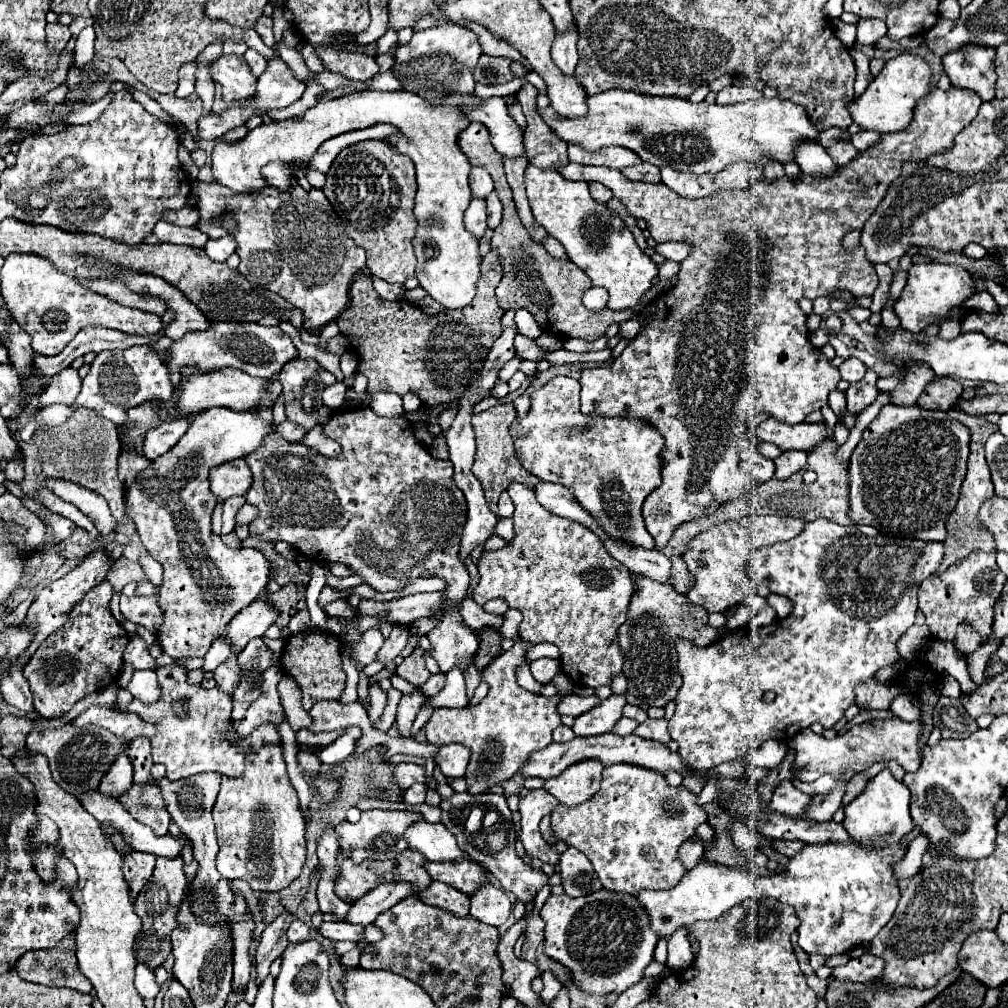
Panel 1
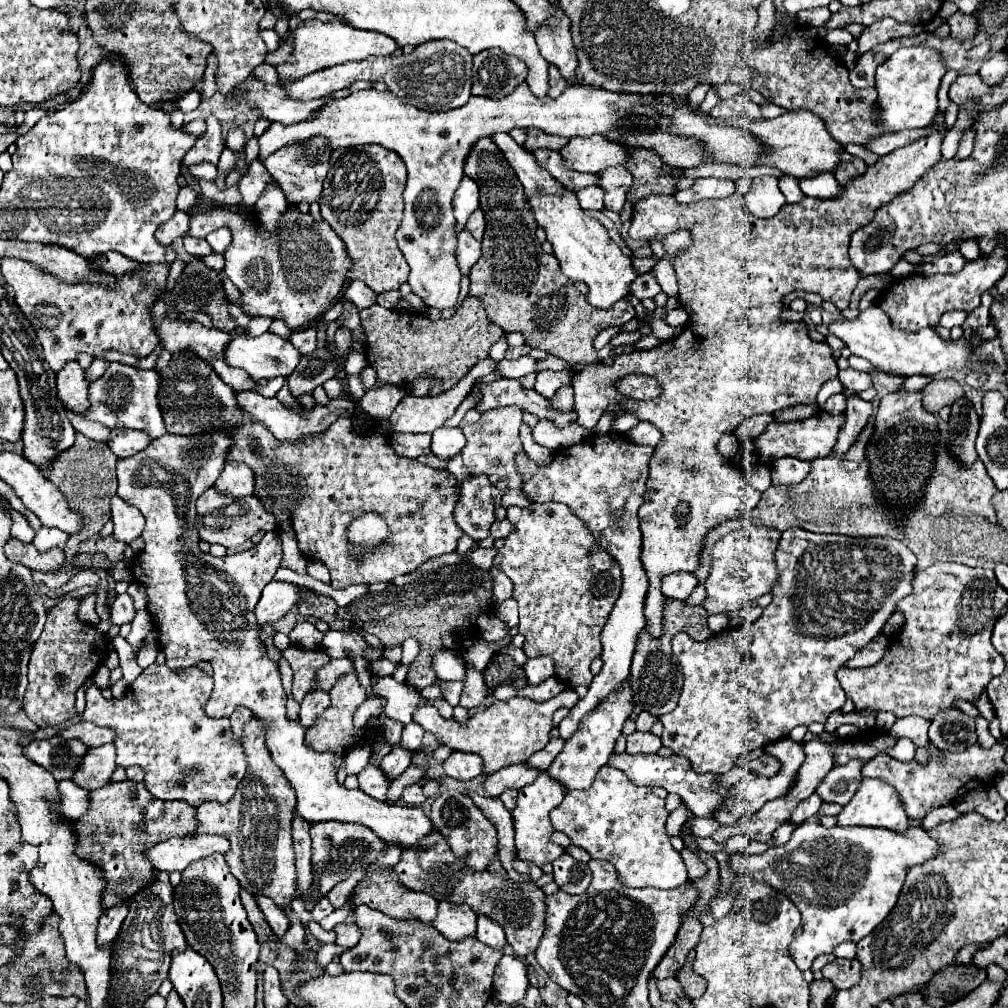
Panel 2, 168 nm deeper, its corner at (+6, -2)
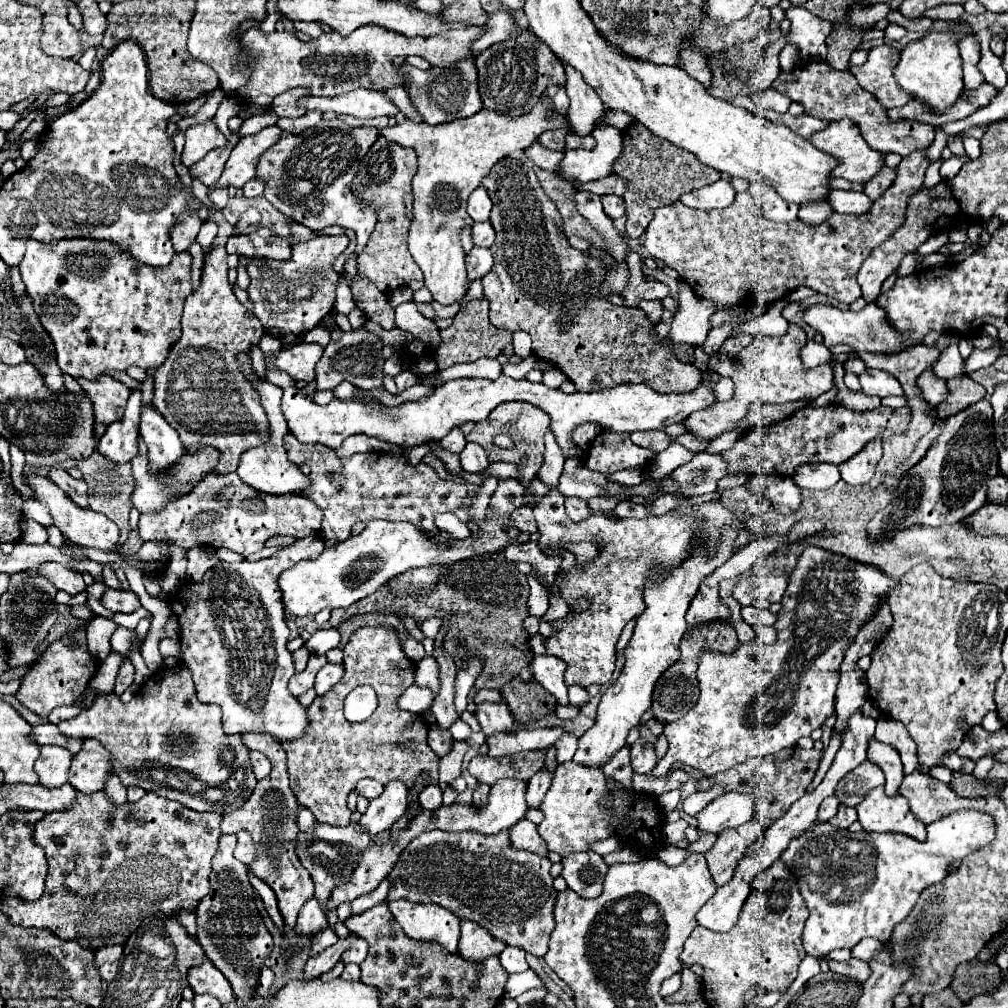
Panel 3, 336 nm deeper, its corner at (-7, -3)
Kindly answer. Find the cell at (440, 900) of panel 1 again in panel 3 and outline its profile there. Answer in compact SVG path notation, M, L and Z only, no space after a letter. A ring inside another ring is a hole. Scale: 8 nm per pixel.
M461 919L461 937L459 937L459 953L469 961L481 961L489 955L499 955L505 949L501 939L495 939L481 925L471 919Z

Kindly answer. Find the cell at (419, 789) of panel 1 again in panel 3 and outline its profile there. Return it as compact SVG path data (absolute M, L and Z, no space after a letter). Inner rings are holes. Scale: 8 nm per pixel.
M427 785L423 793L419 795L419 803L423 809L439 809L441 807L441 787L439 785Z

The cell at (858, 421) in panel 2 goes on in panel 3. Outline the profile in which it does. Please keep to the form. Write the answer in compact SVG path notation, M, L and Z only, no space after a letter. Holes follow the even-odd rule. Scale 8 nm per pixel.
M875 439L873 443L867 443L863 451L859 451L853 459L847 459L839 465L841 479L849 485L865 485L875 471L875 465L881 459L881 439Z

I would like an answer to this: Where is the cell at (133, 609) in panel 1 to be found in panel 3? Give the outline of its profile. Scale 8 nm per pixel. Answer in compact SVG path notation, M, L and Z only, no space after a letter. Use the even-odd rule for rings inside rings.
M109 589L103 595L103 605L111 611L119 611L119 613L133 613L141 607L139 597L133 591L117 591L117 589Z

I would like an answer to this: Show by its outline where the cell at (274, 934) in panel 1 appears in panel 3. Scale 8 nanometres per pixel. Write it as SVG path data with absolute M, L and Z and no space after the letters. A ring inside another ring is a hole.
M301 807L297 821L299 821L299 829L301 829L303 833L309 833L309 831L313 831L313 829L317 827L317 819L315 819L313 813L311 813L309 809L305 809L305 807Z

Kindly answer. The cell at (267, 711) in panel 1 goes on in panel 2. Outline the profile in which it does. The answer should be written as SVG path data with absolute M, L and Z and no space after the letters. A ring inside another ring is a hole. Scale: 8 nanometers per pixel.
M256 718L244 728L244 754L248 770L238 784L230 802L204 802L198 808L200 834L224 834L230 840L230 850L224 854L232 876L240 886L252 894L268 896L282 910L290 908L296 894L296 866L292 850L292 806L296 806L296 794L284 778L284 772L272 762L264 744L264 730Z

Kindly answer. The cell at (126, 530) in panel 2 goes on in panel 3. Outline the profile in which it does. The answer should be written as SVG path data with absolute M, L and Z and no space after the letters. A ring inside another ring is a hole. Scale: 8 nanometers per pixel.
M235 473L207 475L207 479L203 483L199 483L199 487L195 487L189 495L169 503L169 507L165 507L165 511L147 513L147 515L141 515L141 519L139 519L139 537L143 541L169 539L183 549L193 549L197 545L213 545L213 547L231 549L245 557L261 551L265 541L273 535L291 535L295 539L301 539L301 537L319 533L319 529L321 529L321 509L307 497L293 495L293 493L265 495L261 491L253 491L251 487L245 487L245 483L241 483L241 479Z

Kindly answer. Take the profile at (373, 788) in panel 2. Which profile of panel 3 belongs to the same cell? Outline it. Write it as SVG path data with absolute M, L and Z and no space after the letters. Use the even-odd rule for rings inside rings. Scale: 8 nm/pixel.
M361 779L361 781L355 785L355 789L359 791L359 795L367 797L369 801L375 799L375 797L379 797L379 795L383 793L383 785L381 785L379 781L375 781L375 779Z

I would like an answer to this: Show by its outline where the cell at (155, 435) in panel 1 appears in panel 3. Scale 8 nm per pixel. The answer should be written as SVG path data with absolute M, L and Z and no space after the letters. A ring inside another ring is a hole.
M129 397L123 419L111 423L105 435L99 439L97 451L101 455L105 455L115 463L129 463L137 455L139 409L141 409L141 401L137 397Z

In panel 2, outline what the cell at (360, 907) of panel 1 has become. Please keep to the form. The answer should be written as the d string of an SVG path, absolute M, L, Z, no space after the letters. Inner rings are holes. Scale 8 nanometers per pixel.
M350 914L348 922L336 928L336 944L342 948L354 948L358 944L360 930L354 924L354 914Z

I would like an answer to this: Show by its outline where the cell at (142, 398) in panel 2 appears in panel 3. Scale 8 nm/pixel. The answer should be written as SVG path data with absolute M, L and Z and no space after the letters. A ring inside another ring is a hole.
M145 405L141 411L141 437L149 449L153 471L169 469L183 453L179 433L163 419L163 415L153 405Z

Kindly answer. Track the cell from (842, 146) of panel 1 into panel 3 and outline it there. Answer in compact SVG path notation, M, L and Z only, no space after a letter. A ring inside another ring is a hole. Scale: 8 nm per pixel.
M881 167L879 173L875 177L871 177L871 181L863 183L863 193L871 199L879 199L885 193L885 189L889 187L889 183L893 181L893 175L895 175L895 171L891 167Z

